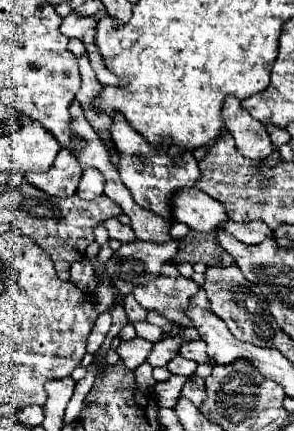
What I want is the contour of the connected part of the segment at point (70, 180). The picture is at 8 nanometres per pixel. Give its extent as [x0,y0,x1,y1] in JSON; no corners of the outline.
[26,149,82,197]

